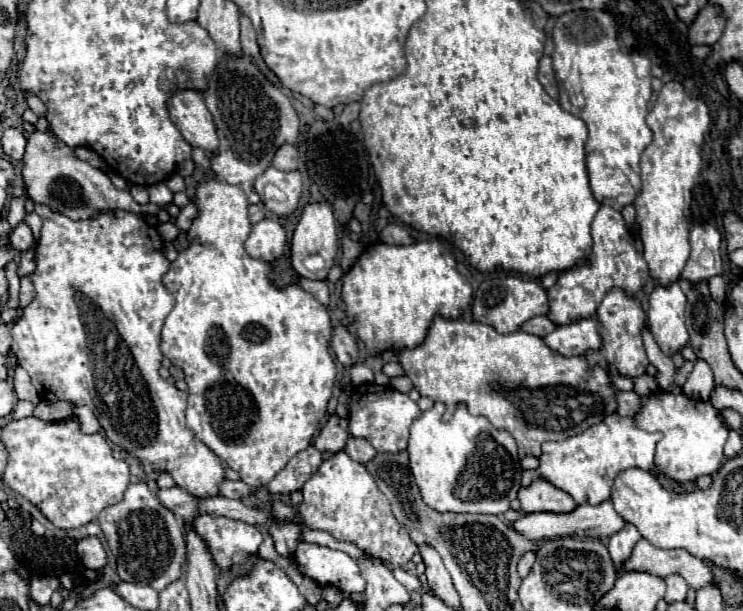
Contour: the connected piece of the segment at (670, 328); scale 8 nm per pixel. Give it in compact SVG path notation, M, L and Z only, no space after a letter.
M678 282L668 286L658 284L650 294L648 326L664 354L674 356L688 344L688 332L684 326L686 296Z

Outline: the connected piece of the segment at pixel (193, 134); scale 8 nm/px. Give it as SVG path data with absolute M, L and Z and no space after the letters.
M178 90L168 100L168 110L170 120L190 146L202 148L208 154L218 152L216 126L212 114L206 110L202 94L192 90Z

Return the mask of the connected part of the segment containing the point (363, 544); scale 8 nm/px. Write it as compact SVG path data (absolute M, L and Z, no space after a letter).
M340 450L324 460L318 472L302 486L302 494L304 500L298 504L298 514L306 528L330 532L336 540L356 544L368 556L392 566L404 566L418 552L418 546L394 518L390 502L378 490L372 474L346 452Z

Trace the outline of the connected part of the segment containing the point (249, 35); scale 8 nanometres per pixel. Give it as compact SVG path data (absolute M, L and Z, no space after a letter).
M240 16L240 30L242 30L242 54L246 54L254 62L258 62L260 60L260 48L256 42L256 32L252 28L252 22L246 16Z

